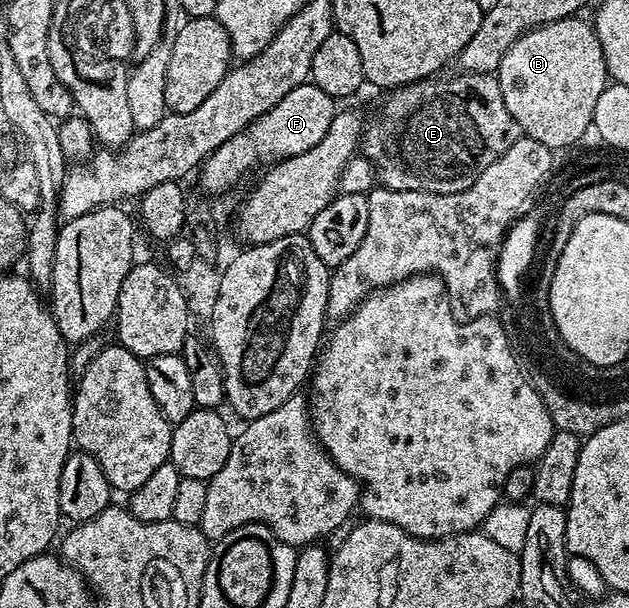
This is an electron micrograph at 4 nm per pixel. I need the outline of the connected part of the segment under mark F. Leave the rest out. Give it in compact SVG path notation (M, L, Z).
M312 81L304 82L299 88L291 88L275 108L259 116L251 125L231 136L215 152L206 158L199 167L201 174L200 189L229 190L248 170L256 168L260 162L276 163L282 158L290 158L299 152L307 152L307 148L315 148L323 136L327 136L327 128L337 115L338 103L323 88L314 86Z

